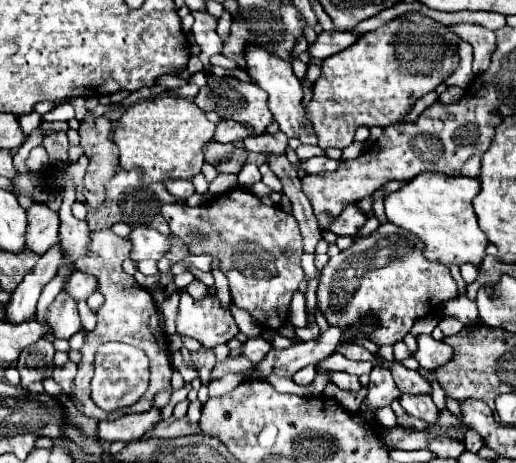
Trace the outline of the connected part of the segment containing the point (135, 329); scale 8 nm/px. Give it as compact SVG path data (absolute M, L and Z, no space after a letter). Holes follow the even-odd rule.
M108 228L100 230L100 232L92 232L90 238L92 238L90 256L76 260L76 268L82 272L94 274L98 278L98 292L104 296L104 304L96 312L96 316L98 316L96 328L86 336L86 342L80 348L84 358L78 364L78 374L76 374L70 398L74 400L74 404L78 404L78 408L82 408L82 412L86 412L86 416L94 416L96 420L114 420L124 414L148 412L152 408L154 396L162 390L170 390L172 364L170 364L168 340L162 334L160 324L158 324L158 310L156 310L154 298L150 296L148 290L144 290L132 276L128 276L122 270L122 262L130 256L130 242L126 238L112 234L112 230L108 230ZM106 342L124 342L124 344L142 348L142 352L146 352L146 356L150 360L150 386L148 386L146 394L136 404L132 404L128 408L118 408L114 412L102 412L102 408L98 408L94 404L94 400L90 398L90 378L94 374L94 352L100 344L106 344Z

